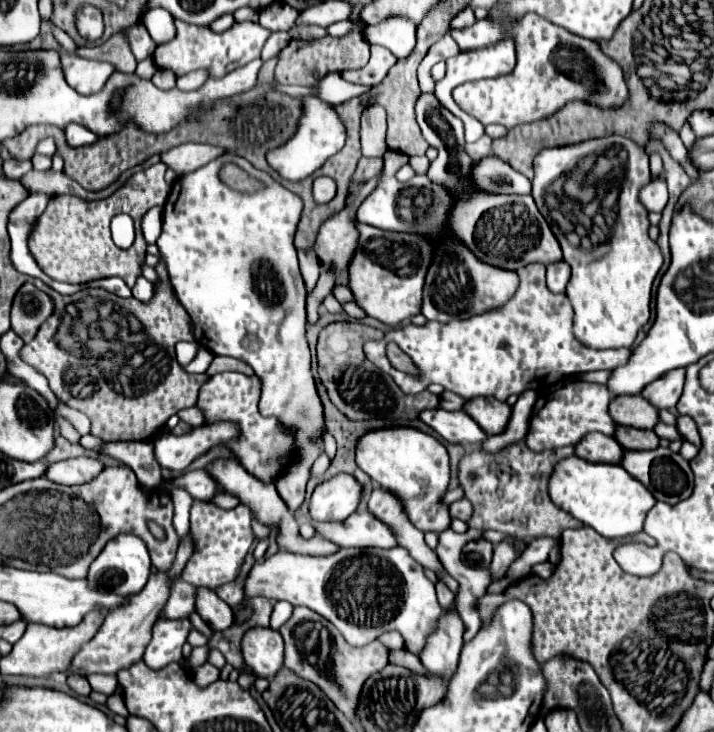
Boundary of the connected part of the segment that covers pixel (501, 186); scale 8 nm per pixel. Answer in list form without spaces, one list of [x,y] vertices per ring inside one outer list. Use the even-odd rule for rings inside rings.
[[[488,156],[486,160],[480,160],[474,166],[474,182],[482,190],[502,192],[502,194],[530,194],[530,180],[516,172],[508,162]]]

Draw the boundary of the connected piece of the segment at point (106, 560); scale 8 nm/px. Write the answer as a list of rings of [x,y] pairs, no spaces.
[[[116,536],[114,540],[110,540],[110,544],[106,544],[106,548],[100,552],[98,560],[94,560],[94,564],[90,566],[88,572],[88,580],[90,586],[104,592],[118,592],[122,596],[132,596],[138,594],[150,576],[150,556],[146,550],[146,544],[142,540],[138,540],[138,536]]]

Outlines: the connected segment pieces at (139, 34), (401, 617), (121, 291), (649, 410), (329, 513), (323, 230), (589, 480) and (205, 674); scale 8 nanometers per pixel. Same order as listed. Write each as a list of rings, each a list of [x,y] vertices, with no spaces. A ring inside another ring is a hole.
[[[136,24],[134,28],[128,28],[128,36],[130,36],[130,44],[132,44],[132,52],[136,56],[136,60],[144,60],[150,58],[157,45],[148,34],[148,30],[144,28],[144,24]]]
[[[402,546],[390,550],[340,548],[328,556],[278,552],[254,564],[246,580],[246,596],[266,596],[286,600],[292,606],[308,606],[330,620],[352,646],[366,646],[380,634],[398,630],[406,650],[416,656],[426,646],[426,638],[434,632],[436,622],[442,616],[434,584],[428,580],[424,568]]]
[[[100,278],[98,282],[90,282],[90,284],[86,284],[86,286],[104,288],[104,290],[108,290],[108,292],[114,292],[114,294],[122,296],[122,298],[130,298],[130,296],[132,296],[130,288],[128,288],[120,278]]]
[[[620,396],[610,402],[610,414],[618,424],[640,430],[652,430],[658,422],[658,408],[652,406],[644,396]]]
[[[338,474],[316,486],[308,510],[314,522],[342,522],[358,506],[362,496],[360,482],[350,474]]]
[[[376,176],[366,182],[350,182],[348,204],[338,214],[330,216],[326,224],[320,226],[314,250],[322,266],[330,266],[336,274],[348,272],[358,246],[358,226],[356,210],[366,200],[366,196],[376,188]]]
[[[570,456],[558,464],[550,478],[550,498],[562,510],[598,530],[604,538],[626,538],[642,532],[646,514],[658,502],[648,488],[632,478],[622,466],[590,464],[580,456]]]
[[[206,662],[204,666],[200,666],[200,668],[194,668],[194,682],[196,682],[200,688],[206,688],[208,684],[216,682],[218,676],[220,676],[220,670],[214,668],[214,666],[208,664],[208,662]]]

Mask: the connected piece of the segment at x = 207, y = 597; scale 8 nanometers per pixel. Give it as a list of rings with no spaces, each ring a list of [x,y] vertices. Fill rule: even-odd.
[[[202,588],[202,592],[198,592],[198,614],[216,632],[224,632],[234,624],[232,608],[210,588]]]

